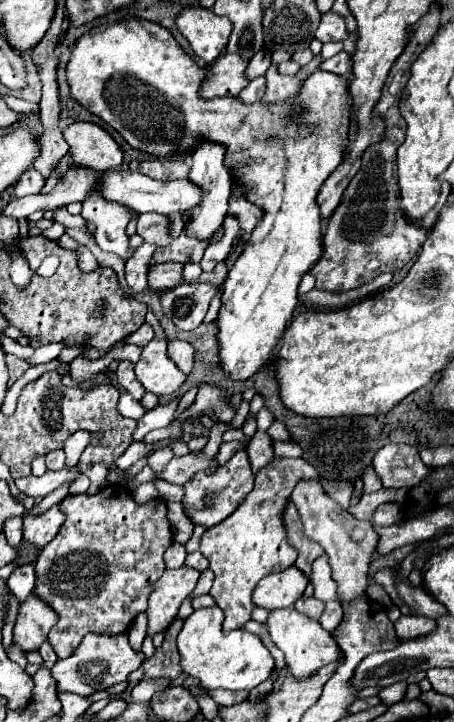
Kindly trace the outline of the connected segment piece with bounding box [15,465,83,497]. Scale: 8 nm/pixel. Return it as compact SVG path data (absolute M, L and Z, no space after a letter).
M65 467L63 471L47 471L45 475L41 477L35 477L35 475L29 475L29 477L23 477L19 481L15 481L15 485L19 487L19 491L23 491L25 495L31 495L31 497L45 497L49 495L51 491L59 489L61 485L71 485L75 479L79 479L83 473L79 473L79 467Z

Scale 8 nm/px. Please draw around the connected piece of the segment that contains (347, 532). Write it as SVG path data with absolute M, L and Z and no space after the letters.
M303 479L297 483L297 487L291 493L291 499L299 511L303 533L319 543L325 553L329 555L329 565L333 569L333 579L339 585L339 595L343 601L351 601L365 593L367 589L367 571L371 563L371 553L377 547L379 535L375 533L373 525L369 521L361 521L353 517L349 511L345 511L337 501L329 499L315 479Z

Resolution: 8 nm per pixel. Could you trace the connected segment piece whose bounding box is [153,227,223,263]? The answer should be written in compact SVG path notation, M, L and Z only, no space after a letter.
M223 227L219 229L219 233L215 233L215 237L211 237L211 241L197 241L195 237L189 237L187 231L183 229L183 233L171 241L171 245L167 247L159 247L155 251L153 263L169 263L169 261L177 261L177 263L199 263L203 259L205 249L219 241L223 237Z

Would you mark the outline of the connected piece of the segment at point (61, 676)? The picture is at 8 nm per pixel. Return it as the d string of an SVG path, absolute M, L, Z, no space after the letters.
M89 633L71 657L61 659L53 665L51 675L57 681L57 691L69 691L69 693L77 693L77 695L91 695L93 691L101 691L101 689L107 689L109 685L125 681L127 675L131 671L139 669L143 661L145 661L145 653L135 651L129 645L129 635L127 633L119 633L119 635Z

